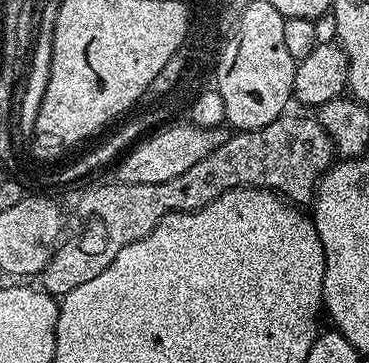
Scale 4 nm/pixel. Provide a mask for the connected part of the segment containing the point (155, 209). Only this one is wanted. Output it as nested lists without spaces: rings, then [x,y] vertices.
[[[283,113],[276,121],[255,131],[231,134],[224,145],[208,153],[204,161],[196,161],[192,169],[180,173],[180,177],[172,177],[172,181],[160,181],[156,185],[111,181],[84,192],[74,211],[82,222],[82,231],[59,242],[58,250],[40,276],[42,290],[61,297],[72,293],[72,289],[80,289],[80,285],[104,273],[120,249],[146,239],[166,215],[173,211],[198,211],[234,187],[262,187],[266,191],[277,191],[291,204],[309,204],[317,192],[318,182],[335,162],[336,152],[317,118],[301,119],[290,114]]]

